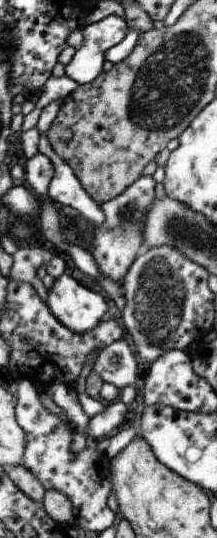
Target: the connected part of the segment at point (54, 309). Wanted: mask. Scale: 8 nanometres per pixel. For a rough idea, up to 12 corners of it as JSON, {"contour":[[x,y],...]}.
{"contour":[[66,273],[46,305],[72,333],[92,331],[108,312],[100,293]]}

